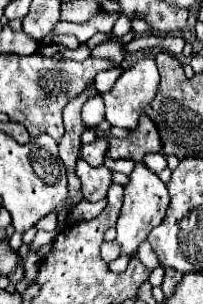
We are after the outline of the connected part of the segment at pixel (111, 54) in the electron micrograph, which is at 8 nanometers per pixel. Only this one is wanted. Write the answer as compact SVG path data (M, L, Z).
M106 41L97 45L91 50L92 57L98 57L102 59L110 59L117 64L120 64L124 60L124 52L121 50L121 43L115 41Z

